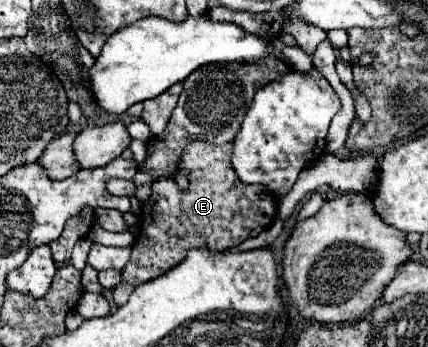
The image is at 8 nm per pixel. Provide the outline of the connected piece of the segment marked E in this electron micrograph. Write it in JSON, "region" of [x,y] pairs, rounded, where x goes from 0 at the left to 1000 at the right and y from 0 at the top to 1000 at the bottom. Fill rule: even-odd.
{"region":[[[444,406],[444,418],[425,429],[411,493],[439,510],[439,550],[421,550],[402,504],[374,510],[355,527],[355,562],[332,585],[322,620],[327,654],[308,706],[304,752],[285,775],[285,798],[294,804],[262,833],[271,879],[285,885],[327,816],[355,810],[421,764],[444,718],[472,712],[491,729],[514,729],[584,683],[603,683],[640,643],[650,608],[645,562],[617,545],[617,533],[575,533],[556,522],[537,452],[542,406],[528,418]]]}

